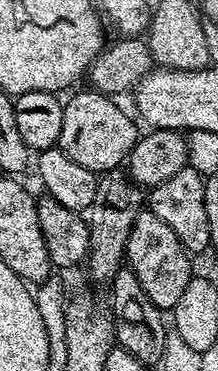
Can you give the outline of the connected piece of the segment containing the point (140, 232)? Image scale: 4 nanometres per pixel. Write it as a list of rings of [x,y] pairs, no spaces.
[[[142,209],[135,217],[135,225],[131,229],[131,237],[125,246],[124,262],[135,273],[135,277],[139,277],[139,285],[143,285],[143,293],[147,293],[147,297],[151,297],[151,301],[156,305],[162,313],[172,312],[175,305],[179,305],[179,296],[182,295],[183,289],[187,289],[187,281],[195,278],[193,271],[193,263],[190,252],[186,251],[184,245],[179,241],[179,237],[175,237],[174,231],[168,227],[159,217],[155,217],[155,213],[148,209]]]

